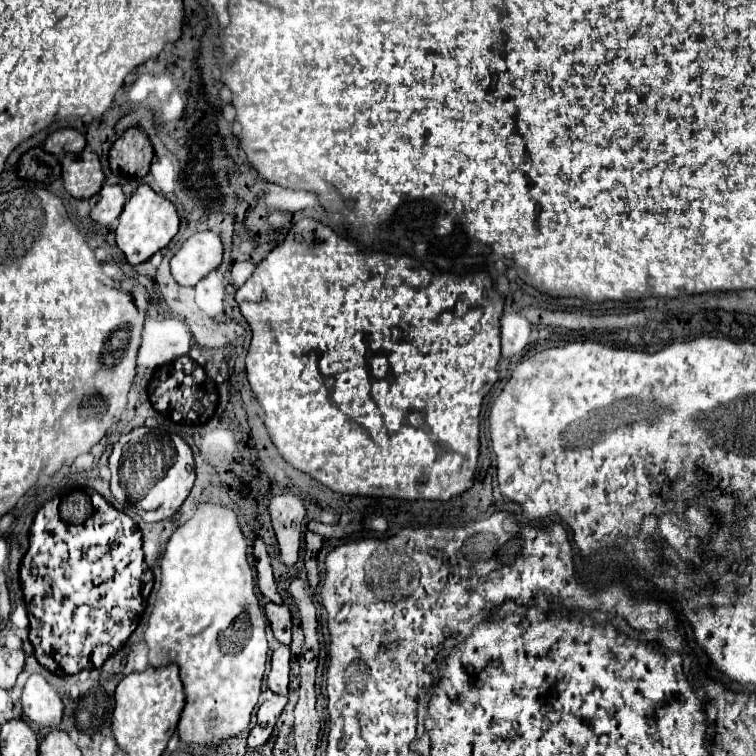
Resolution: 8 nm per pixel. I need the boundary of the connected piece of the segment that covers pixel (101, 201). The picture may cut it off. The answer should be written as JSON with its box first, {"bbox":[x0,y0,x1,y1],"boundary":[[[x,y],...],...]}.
{"bbox":[90,184,126,226],"boundary":[[[104,184],[102,190],[90,198],[90,218],[102,226],[112,226],[122,212],[126,196],[122,186],[118,184]]]}

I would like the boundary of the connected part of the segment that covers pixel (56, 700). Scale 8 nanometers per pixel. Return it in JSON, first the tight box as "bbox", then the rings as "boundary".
{"bbox":[22,674,64,728],"boundary":[[[32,674],[26,680],[22,692],[22,706],[24,716],[38,726],[56,728],[62,722],[64,704],[58,692],[40,674]]]}

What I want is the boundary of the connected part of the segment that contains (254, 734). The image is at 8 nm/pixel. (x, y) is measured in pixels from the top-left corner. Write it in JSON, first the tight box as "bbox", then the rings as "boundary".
{"bbox":[248,694,288,748],"boundary":[[[274,694],[270,700],[266,700],[266,702],[258,708],[256,724],[254,724],[252,732],[248,734],[248,746],[250,746],[250,748],[262,746],[262,744],[270,738],[270,734],[272,734],[276,722],[278,722],[278,716],[280,716],[282,708],[286,706],[286,702],[288,702],[286,696]]]}

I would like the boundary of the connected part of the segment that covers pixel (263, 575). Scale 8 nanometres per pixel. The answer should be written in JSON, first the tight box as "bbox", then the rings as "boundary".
{"bbox":[252,538,282,604],"boundary":[[[260,538],[254,540],[252,544],[252,556],[254,556],[254,564],[256,564],[256,572],[258,572],[258,578],[256,578],[256,584],[262,592],[262,596],[266,596],[270,602],[274,604],[282,604],[282,598],[280,594],[276,592],[276,582],[274,582],[274,576],[272,576],[272,566],[270,566],[270,558],[266,554],[266,546]]]}

